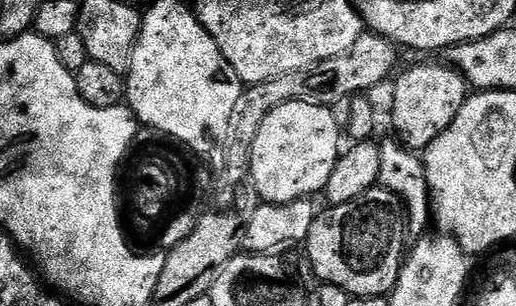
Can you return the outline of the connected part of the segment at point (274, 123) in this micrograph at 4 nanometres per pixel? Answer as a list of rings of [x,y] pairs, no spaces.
[[[284,102],[274,107],[270,116],[262,120],[250,144],[250,177],[261,203],[286,204],[323,192],[342,153],[340,134],[342,138],[342,128],[334,122],[327,105],[318,102]]]

